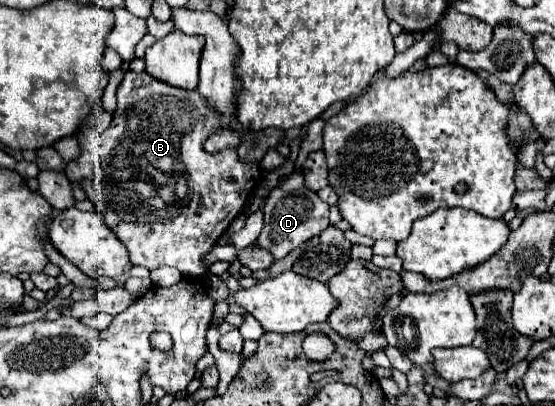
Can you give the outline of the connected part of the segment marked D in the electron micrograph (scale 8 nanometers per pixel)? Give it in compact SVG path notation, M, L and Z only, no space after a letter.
M301 171L289 175L281 187L275 187L269 193L269 199L263 209L267 209L267 217L265 217L265 227L257 237L257 245L261 249L267 249L273 255L273 259L283 259L297 245L305 243L307 239L329 227L329 205L321 201L317 193L307 191L307 187L303 185Z

